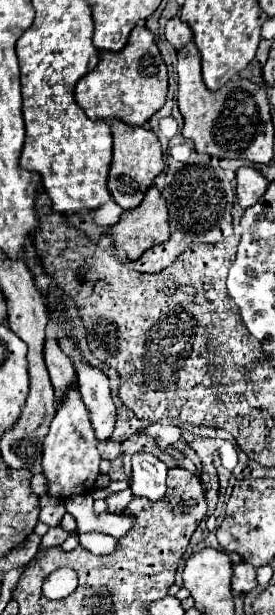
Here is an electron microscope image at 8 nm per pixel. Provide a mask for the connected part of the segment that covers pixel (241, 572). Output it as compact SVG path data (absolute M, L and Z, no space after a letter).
M239 563L233 569L233 591L235 593L249 593L251 589L257 587L255 579L255 567L249 563Z

